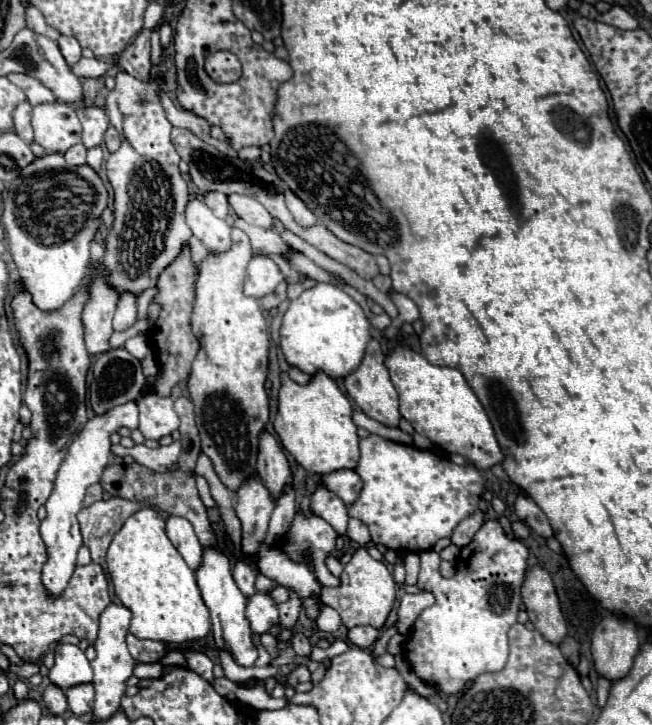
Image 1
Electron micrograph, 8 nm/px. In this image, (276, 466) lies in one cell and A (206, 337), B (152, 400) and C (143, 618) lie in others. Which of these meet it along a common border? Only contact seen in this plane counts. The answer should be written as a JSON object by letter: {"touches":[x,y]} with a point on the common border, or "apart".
{"A":{"touches":[257,450]},"B":"apart","C":"apart"}

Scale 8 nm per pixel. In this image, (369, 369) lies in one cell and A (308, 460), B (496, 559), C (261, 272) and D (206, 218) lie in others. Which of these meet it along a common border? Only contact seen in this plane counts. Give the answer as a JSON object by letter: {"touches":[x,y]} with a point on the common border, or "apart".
{"A":{"touches":[348,396]},"B":"apart","C":"apart","D":"apart"}

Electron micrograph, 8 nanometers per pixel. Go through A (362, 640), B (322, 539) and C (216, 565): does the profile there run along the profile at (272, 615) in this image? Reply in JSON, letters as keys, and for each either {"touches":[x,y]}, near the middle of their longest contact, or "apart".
{"A":"apart","B":"apart","C":{"touches":[246,617]}}

